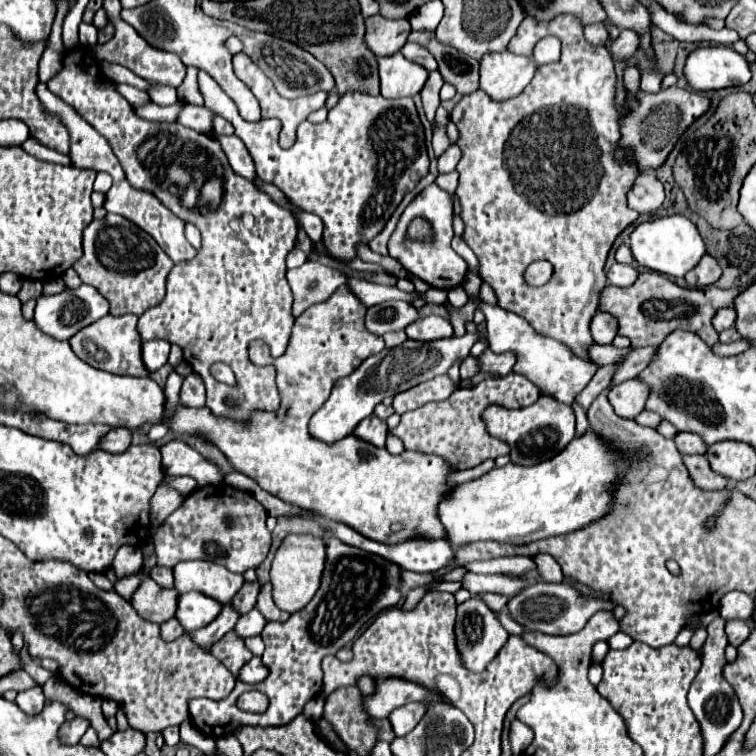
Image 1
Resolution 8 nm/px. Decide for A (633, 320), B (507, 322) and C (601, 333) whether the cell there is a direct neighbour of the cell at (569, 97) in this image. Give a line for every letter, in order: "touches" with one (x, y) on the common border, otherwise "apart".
A: touches (598, 297)
B: touches (544, 336)
C: touches (590, 329)

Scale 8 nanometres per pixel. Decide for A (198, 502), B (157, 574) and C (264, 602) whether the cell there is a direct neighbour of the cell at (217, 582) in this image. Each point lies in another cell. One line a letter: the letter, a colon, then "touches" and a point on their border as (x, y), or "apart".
A: touches (209, 561)
B: touches (173, 577)
C: apart

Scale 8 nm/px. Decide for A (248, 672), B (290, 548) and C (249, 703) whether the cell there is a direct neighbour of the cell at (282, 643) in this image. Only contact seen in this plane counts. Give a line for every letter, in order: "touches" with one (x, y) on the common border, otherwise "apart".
A: touches (260, 681)
B: touches (320, 578)
C: touches (249, 710)

